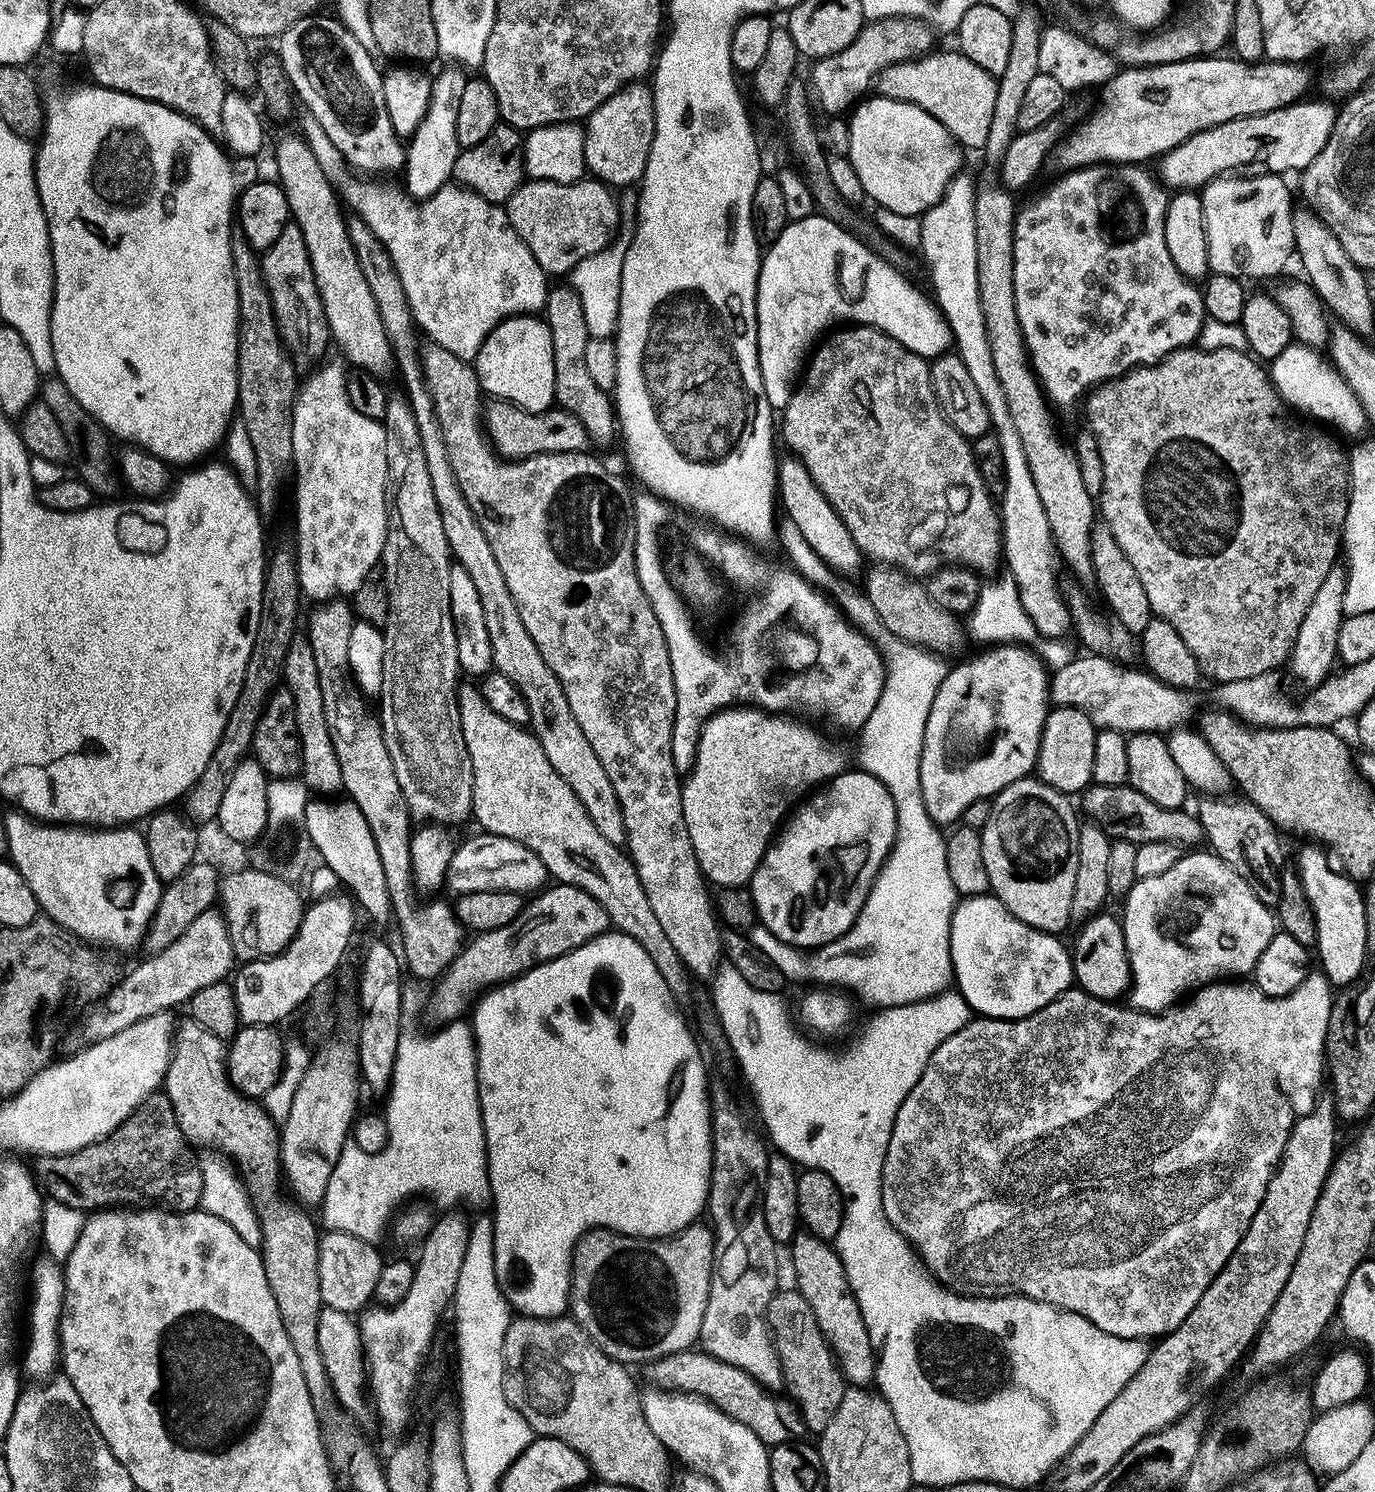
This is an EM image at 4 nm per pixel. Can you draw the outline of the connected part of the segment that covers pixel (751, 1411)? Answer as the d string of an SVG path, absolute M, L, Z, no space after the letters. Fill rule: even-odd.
M703 1350L677 1352L674 1356L664 1356L647 1365L648 1376L653 1385L674 1393L688 1393L700 1396L718 1408L723 1414L736 1419L761 1439L767 1446L779 1446L795 1441L805 1435L804 1420L800 1417L800 1409L791 1399L775 1400L761 1381L755 1376L746 1374L733 1364L722 1362Z

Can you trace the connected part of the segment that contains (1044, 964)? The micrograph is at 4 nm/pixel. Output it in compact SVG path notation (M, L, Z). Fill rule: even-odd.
M996 896L963 897L952 912L950 926L955 987L973 1013L981 1017L1021 1020L1032 1016L1073 987L1072 957L1060 939L1014 918Z

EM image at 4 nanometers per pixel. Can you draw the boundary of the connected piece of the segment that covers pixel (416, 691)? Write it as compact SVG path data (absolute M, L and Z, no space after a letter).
M404 394L387 397L385 416L382 419L386 430L386 466L388 467L388 533L384 543L384 554L382 557L382 579L388 584L390 594L390 614L382 625L384 634L384 661L382 662L382 690L378 697L378 719L380 729L384 731L386 750L390 750L390 762L394 762L394 770L398 774L398 786L402 786L404 797L408 803L408 814L416 822L431 822L441 826L453 826L460 824L464 819L472 816L472 776L470 754L467 753L466 742L463 741L462 730L459 724L459 710L457 708L458 694L456 694L456 683L462 679L460 663L458 662L458 642L454 622L450 614L450 570L454 563L449 553L446 533L442 528L442 518L439 516L439 508L434 500L434 489L430 482L429 471L426 468L426 457L422 452L421 435L418 434L418 425L414 420L414 410L408 404L408 398Z

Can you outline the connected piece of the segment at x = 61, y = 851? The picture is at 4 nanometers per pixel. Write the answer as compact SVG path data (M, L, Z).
M12 810L9 811L9 816L3 817L3 822L5 824L5 830L6 830L6 838L8 839L8 852L7 852L7 859L11 860L12 864L19 870L19 872L22 874L22 878L26 878L26 886L30 886L30 890L34 890L34 898L39 902L40 904L40 912L43 913L43 915L48 916L53 920L54 922L58 922L64 929L66 929L68 932L72 932L75 936L78 937L78 939L86 944L90 944L95 946L97 949L105 950L104 948L117 948L120 952L128 952L131 950L131 948L136 948L145 943L145 936L148 935L148 928L152 924L152 920L155 918L155 912L158 910L159 902L160 902L160 895L162 893L162 882L158 878L158 874L154 874L154 866L150 866L150 854L148 853L148 847L146 846L146 842L144 841L144 832L138 830L138 832L135 832L135 827L132 826L117 826L114 828L101 828L99 830L91 827L91 826L69 826L66 824L46 824L43 822L37 822L32 819L31 816L24 815L23 812L19 810Z

